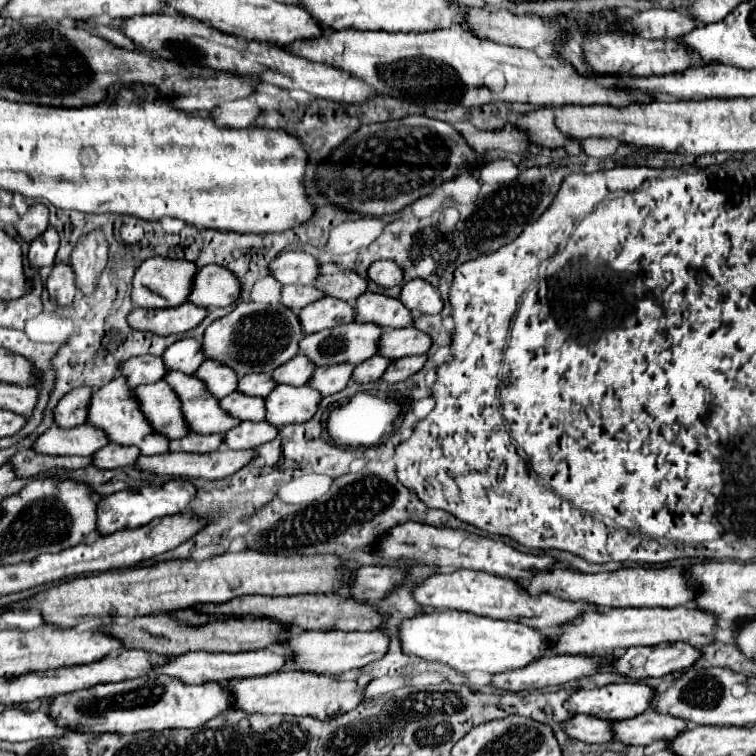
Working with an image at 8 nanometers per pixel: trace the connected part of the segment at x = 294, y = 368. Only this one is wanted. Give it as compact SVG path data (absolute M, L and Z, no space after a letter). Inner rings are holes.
M299 354L299 356L295 356L295 360L289 360L287 364L283 364L283 368L277 368L271 376L275 376L275 380L279 380L279 384L305 386L305 384L309 384L315 368L317 366L311 364L311 360L307 360L307 356Z

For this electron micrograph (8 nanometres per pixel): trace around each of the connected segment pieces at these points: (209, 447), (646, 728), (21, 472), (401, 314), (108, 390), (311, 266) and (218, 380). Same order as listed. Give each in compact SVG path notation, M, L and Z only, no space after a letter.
M187 434L181 440L171 442L171 450L185 450L185 452L213 452L223 446L223 434Z
M647 710L629 720L613 722L617 740L621 740L623 744L641 744L641 746L653 744L655 740L671 742L687 726L689 726L687 720L669 716L669 714L661 714L655 710Z
M33 448L17 452L11 462L15 464L15 474L19 478L29 478L37 474L45 474L55 468L65 468L65 470L75 470L75 468L85 468L93 464L93 458L89 456L45 456L35 452Z
M365 292L357 298L357 322L375 322L381 328L413 326L413 314L399 298Z
M117 376L115 380L111 380L111 384L105 384L103 388L93 392L87 422L105 430L107 436L117 444L137 446L141 450L141 454L145 454L145 456L165 454L169 450L167 436L163 436L151 428L147 418L143 416L143 410L139 408L139 400L135 400L133 388L127 384L127 378L123 378L123 376Z
M283 252L269 270L281 284L313 284L319 276L319 260L305 252Z
M205 360L199 368L199 372L195 372L195 376L201 378L205 382L207 390L211 390L211 394L217 398L223 398L223 396L235 392L237 382L239 382L235 370L219 360Z

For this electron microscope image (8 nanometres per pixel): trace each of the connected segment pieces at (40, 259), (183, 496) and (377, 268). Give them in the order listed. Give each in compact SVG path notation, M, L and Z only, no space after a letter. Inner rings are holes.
M53 224L47 226L43 236L39 234L29 248L29 262L33 268L43 268L43 266L53 266L55 254L59 250L59 234Z
M173 478L165 484L159 486L143 486L137 488L137 492L133 490L123 490L111 496L103 496L99 500L99 508L97 508L97 530L101 534L111 534L123 528L139 528L145 526L147 522L151 522L153 518L161 518L161 516L169 516L175 512L183 512L197 496L197 488L189 482L189 478Z
M381 260L369 266L369 278L385 288L391 288L403 282L403 270L399 268L399 264L393 264L391 260Z

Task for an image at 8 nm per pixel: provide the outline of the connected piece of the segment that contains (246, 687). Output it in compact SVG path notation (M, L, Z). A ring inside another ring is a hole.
M291 668L257 678L239 678L233 680L229 688L235 696L235 706L245 712L313 716L319 720L327 720L337 714L351 712L367 700L365 688L361 688L355 680L339 680L331 674L317 674L317 672L291 670Z

